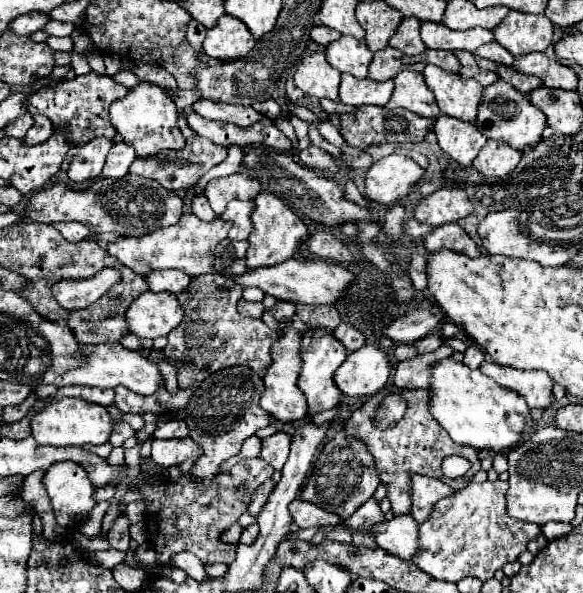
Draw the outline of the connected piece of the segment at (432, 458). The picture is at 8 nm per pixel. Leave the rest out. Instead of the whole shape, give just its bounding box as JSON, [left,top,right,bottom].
[344,386,480,488]

